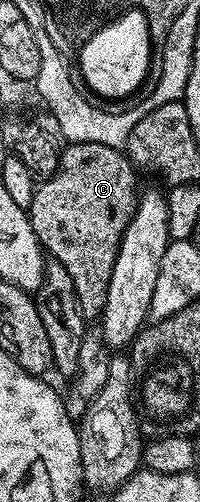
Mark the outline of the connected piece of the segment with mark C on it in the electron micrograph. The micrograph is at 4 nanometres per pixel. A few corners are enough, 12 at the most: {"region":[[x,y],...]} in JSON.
{"region":[[64,145],[29,213],[84,319],[105,308],[136,167]]}

